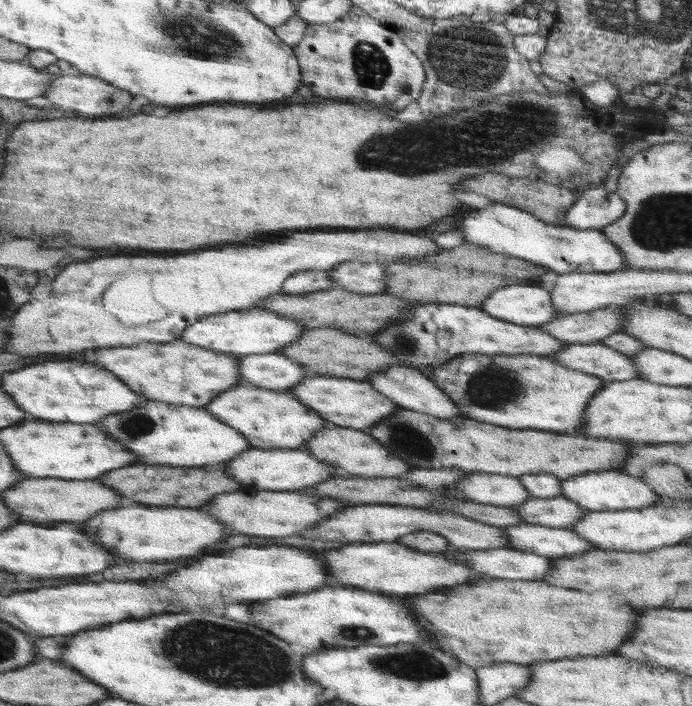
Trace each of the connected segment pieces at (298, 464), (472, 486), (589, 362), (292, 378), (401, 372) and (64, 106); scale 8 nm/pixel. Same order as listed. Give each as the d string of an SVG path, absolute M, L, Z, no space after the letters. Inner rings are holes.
M251 447L238 457L219 465L234 479L242 480L242 486L260 491L304 491L314 484L326 482L345 475L342 467L336 467L328 461L320 461L316 455L306 449L259 449Z
M472 472L454 485L464 493L466 500L496 506L514 507L533 498L524 485L520 484L518 475Z
M602 342L572 343L551 356L571 370L598 375L604 382L628 381L638 378L639 368L634 365L634 358Z
M284 353L252 354L240 357L240 380L243 384L270 390L289 390L308 377L302 363Z
M396 366L389 367L386 371L380 374L374 374L367 379L386 397L390 397L392 401L398 403L401 408L414 410L416 412L434 415L438 418L446 418L446 420L454 420L458 416L464 416L464 413L458 409L456 403L450 399L450 395L446 395L444 391L438 389L437 385L426 375L417 372L415 369Z
M79 74L76 76L59 76L54 80L52 88L46 92L46 97L54 101L54 106L62 114L88 114L88 116L104 116L104 114L118 114L124 112L138 96L130 94L130 90L124 90L122 87L108 82L104 78L92 76L89 74Z

